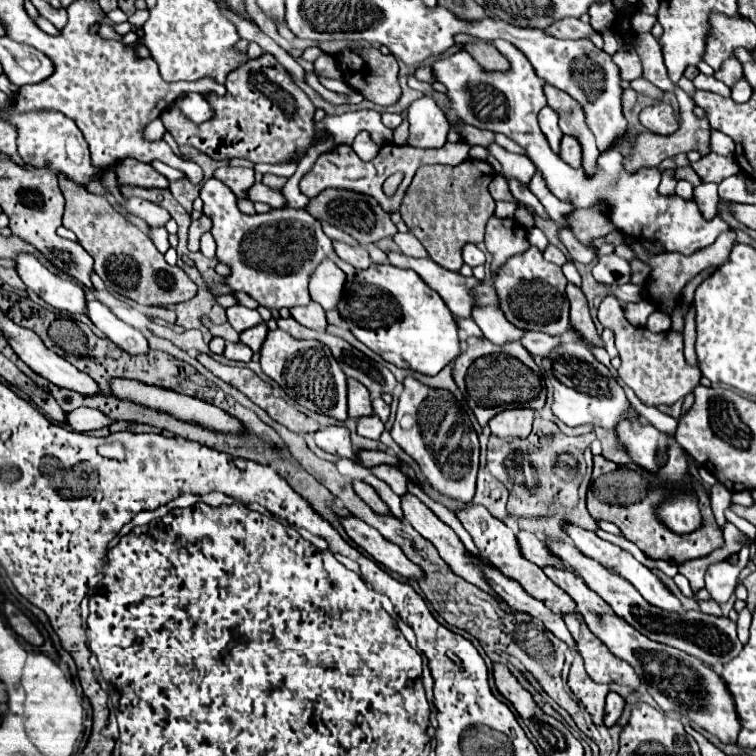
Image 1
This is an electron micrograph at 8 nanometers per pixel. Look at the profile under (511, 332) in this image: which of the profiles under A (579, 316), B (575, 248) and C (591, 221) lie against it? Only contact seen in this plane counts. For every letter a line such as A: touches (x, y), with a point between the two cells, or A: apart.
A: apart
B: apart
C: apart

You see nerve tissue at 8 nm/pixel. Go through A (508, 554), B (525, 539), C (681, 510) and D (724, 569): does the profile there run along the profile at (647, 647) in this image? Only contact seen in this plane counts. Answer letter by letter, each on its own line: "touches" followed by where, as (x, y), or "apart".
A: touches (561, 588)
B: touches (557, 568)
C: apart
D: apart

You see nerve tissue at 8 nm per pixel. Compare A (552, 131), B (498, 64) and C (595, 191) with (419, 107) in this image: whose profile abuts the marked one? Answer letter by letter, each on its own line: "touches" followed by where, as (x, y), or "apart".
A: apart
B: apart
C: touches (446, 117)

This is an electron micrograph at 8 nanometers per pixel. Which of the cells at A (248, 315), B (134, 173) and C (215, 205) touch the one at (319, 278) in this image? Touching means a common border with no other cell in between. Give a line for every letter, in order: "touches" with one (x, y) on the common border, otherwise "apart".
A: apart
B: apart
C: touches (309, 278)

